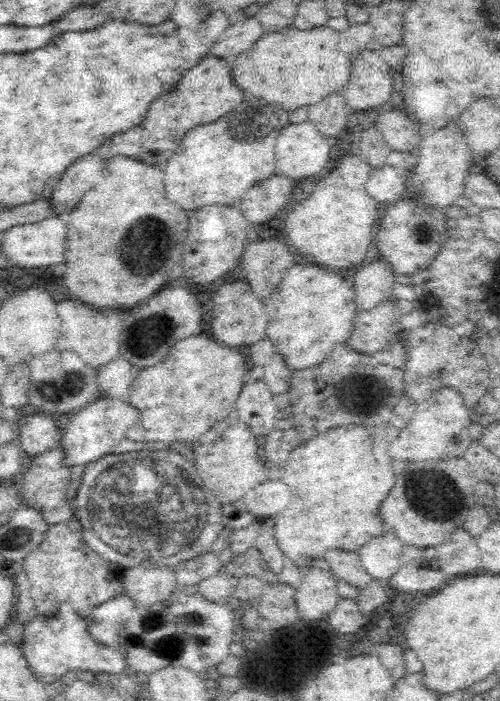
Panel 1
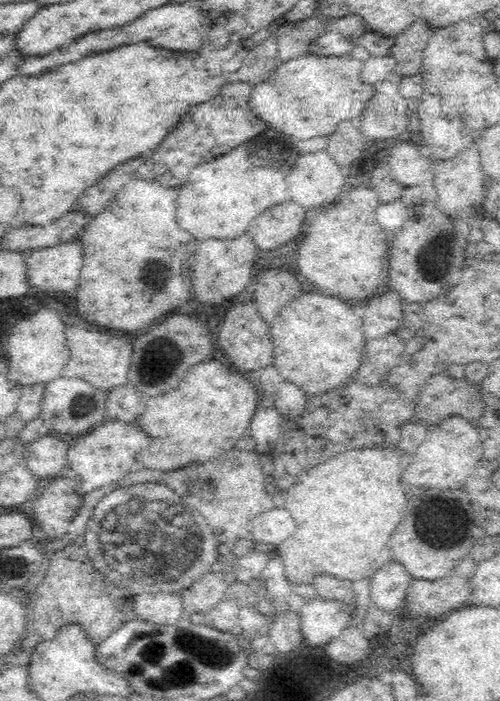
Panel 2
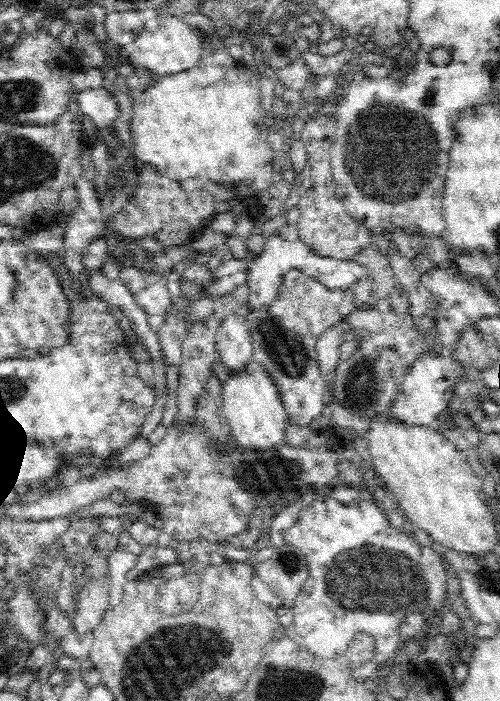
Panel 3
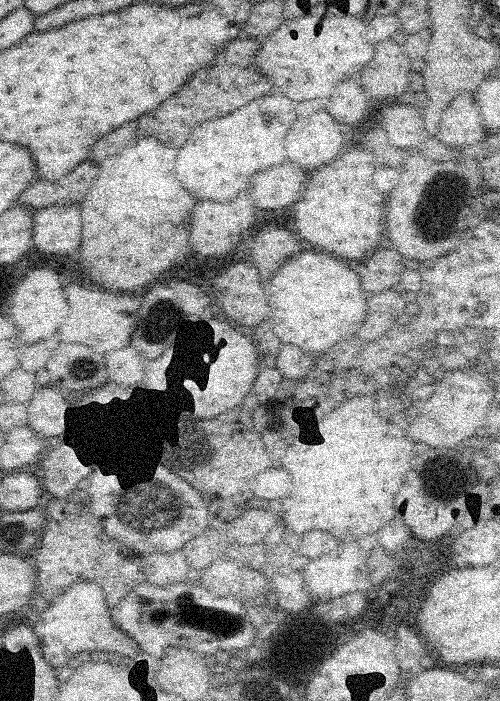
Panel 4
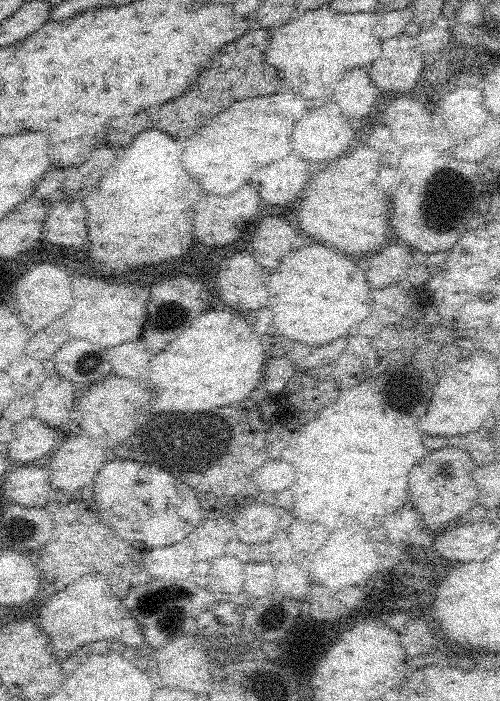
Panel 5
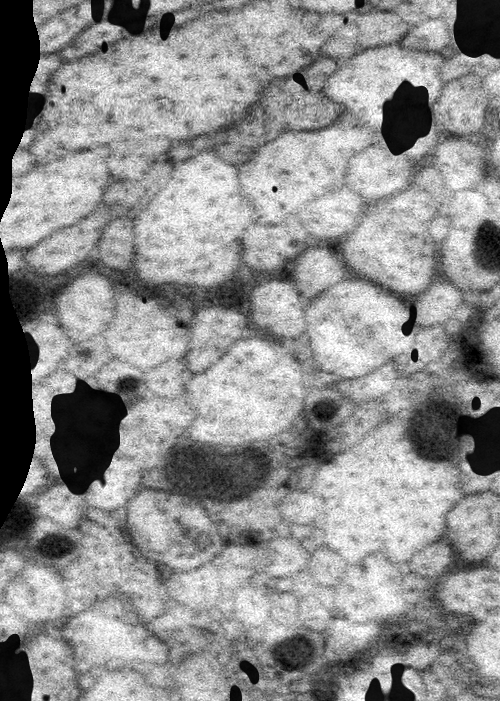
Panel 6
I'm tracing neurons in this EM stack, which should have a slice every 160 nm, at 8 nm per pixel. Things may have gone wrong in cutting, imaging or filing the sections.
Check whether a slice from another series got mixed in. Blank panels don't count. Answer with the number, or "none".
3

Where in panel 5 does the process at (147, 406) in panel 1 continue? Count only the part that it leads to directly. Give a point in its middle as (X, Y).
(218, 361)

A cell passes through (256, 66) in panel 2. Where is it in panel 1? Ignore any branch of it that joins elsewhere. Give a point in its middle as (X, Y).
(237, 39)

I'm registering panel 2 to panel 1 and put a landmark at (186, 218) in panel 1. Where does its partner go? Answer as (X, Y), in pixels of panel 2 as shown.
(192, 251)

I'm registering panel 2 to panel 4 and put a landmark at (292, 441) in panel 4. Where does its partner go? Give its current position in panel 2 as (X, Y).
(295, 476)

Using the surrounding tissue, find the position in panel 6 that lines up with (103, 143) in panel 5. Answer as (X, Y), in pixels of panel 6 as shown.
(151, 171)

